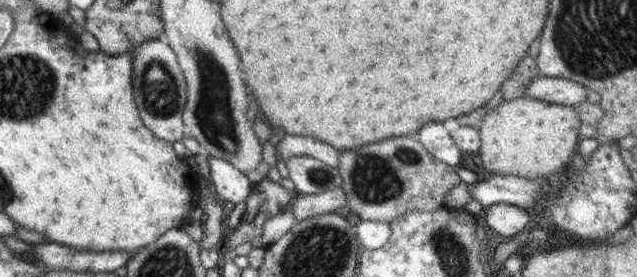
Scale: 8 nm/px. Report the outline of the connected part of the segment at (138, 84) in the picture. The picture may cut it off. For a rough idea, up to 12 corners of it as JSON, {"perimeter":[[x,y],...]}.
{"perimeter":[[163,38],[132,50],[139,117],[165,141],[187,132],[185,77]]}

